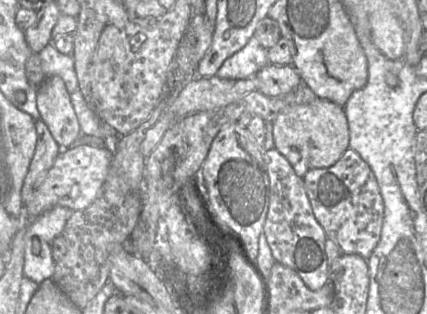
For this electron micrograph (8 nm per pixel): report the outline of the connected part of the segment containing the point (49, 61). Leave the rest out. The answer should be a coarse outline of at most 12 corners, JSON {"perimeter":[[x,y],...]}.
{"perimeter":[[52,43],[39,52],[47,77],[62,78],[70,93],[78,91],[71,54]]}

